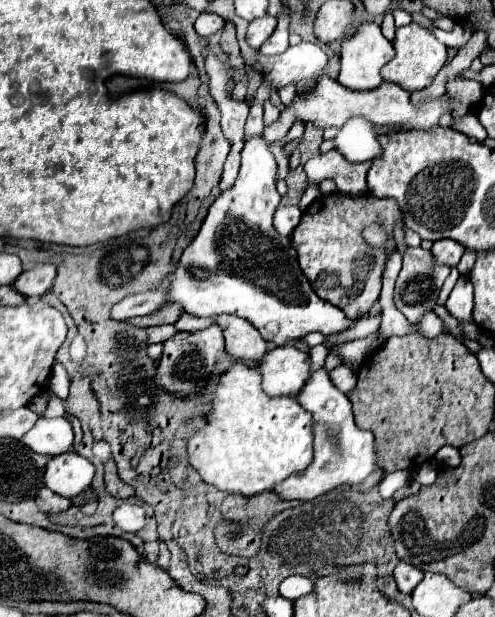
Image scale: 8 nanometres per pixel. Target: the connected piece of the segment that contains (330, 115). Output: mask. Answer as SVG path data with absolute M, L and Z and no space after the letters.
M322 74L318 78L316 86L310 92L296 94L292 104L286 106L280 112L280 118L276 122L272 122L270 126L266 126L264 138L266 140L280 140L280 138L284 138L286 132L290 130L290 126L294 122L298 122L298 120L312 122L316 128L326 130L330 126L342 128L342 124L346 124L350 118L356 118L356 116L362 116L362 118L366 118L370 122L376 122L376 124L398 124L402 130L420 130L420 128L428 130L428 128L438 126L438 120L440 120L444 108L448 108L448 110L454 108L452 98L446 96L444 102L442 102L442 98L438 98L434 102L426 102L420 108L416 108L410 102L410 94L404 88L400 88L398 84L382 82L382 88L376 88L376 92L350 92L350 88L342 88L342 84L338 84L330 76Z

